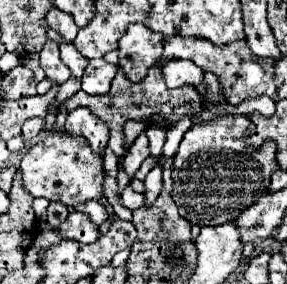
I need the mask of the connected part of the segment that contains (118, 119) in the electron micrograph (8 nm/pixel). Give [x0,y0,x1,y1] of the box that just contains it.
[60,64,202,156]

